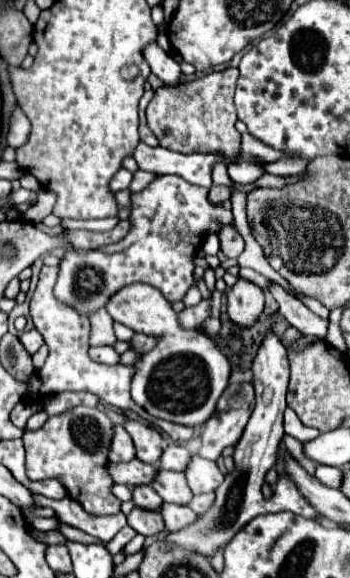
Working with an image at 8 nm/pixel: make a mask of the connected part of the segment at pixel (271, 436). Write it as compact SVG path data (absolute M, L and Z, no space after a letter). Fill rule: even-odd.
M270 333L270 337L266 337L266 341L262 343L262 349L258 351L258 357L254 359L254 365L252 365L252 385L256 391L256 407L254 407L252 417L244 429L242 439L236 443L236 449L232 455L234 457L234 471L228 473L224 483L216 489L216 499L208 511L198 515L194 523L182 527L180 531L168 533L164 537L164 543L170 545L170 549L180 547L180 549L202 553L204 557L212 557L246 523L250 523L254 517L262 515L264 511L266 513L290 511L290 513L306 517L306 519L320 519L318 511L304 499L304 495L298 491L294 481L284 471L286 445L282 441L282 437L284 437L282 415L286 409L288 377L290 377L290 369L286 365L286 351L282 349L282 343L278 341L278 337L274 333ZM278 445L280 445L280 449L278 449ZM274 461L276 461L276 469L278 469L278 481L272 487L272 497L264 501L260 487L264 483L264 473L270 467L274 467ZM298 501L300 501L300 505L296 505Z

